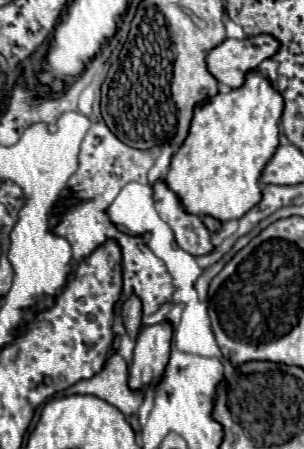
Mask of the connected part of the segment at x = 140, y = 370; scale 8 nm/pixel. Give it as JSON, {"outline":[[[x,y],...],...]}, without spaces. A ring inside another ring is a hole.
{"outline":[[[169,321],[141,327],[135,341],[133,361],[129,365],[131,389],[145,389],[161,379],[171,351],[171,335],[173,327]]]}

